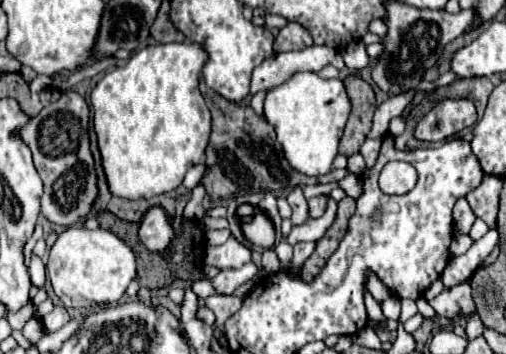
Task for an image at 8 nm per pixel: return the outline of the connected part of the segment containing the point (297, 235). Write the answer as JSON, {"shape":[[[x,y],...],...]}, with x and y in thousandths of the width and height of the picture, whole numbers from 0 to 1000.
{"shape":[[[650,556],[646,596],[638,602],[638,613],[630,613],[630,619],[611,619],[607,630],[579,641],[579,653],[575,653],[575,664],[567,669],[567,681],[571,681],[575,692],[583,692],[583,686],[595,686],[595,681],[626,681],[626,675],[634,675],[638,658],[654,641],[654,630],[658,630],[658,619],[662,619],[662,602],[666,602],[666,568],[658,568],[658,562]]]}

